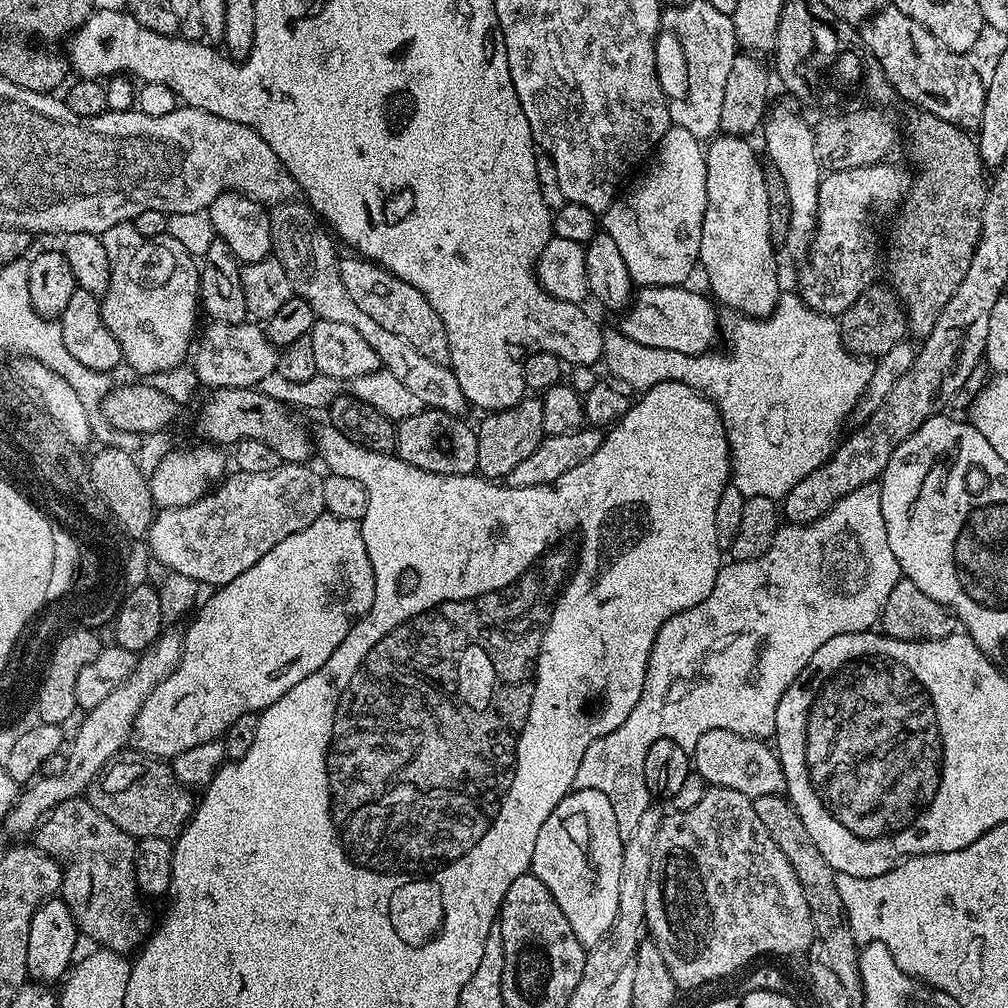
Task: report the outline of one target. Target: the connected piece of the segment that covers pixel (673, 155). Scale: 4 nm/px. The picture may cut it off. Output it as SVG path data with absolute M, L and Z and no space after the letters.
M675 126L668 129L654 149L657 164L629 190L617 195L613 204L602 214L603 231L614 238L626 270L630 270L633 285L640 288L650 286L683 285L684 280L697 267L702 242L702 218L706 214L706 158L705 145L690 130Z

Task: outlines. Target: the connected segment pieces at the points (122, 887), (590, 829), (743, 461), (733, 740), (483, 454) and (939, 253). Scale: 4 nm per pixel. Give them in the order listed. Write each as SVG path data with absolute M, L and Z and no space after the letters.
M77 798L75 800L67 800L61 804L53 806L51 812L36 825L36 831L34 833L34 847L40 852L44 852L50 858L54 858L57 864L60 865L61 877L60 877L60 890L58 893L59 899L66 902L66 906L70 910L70 914L74 918L79 935L81 937L89 936L93 940L93 945L100 948L109 948L112 952L119 952L121 954L131 953L131 948L137 944L137 946L145 943L146 937L150 932L150 924L148 928L148 916L144 913L144 908L140 905L142 901L141 893L136 887L136 867L132 859L136 857L136 840L130 834L123 832L118 826L114 826L114 822L110 822L110 818L106 818L106 814L102 814L98 810L94 810L94 806L87 798Z
M577 788L564 796L562 802L554 806L554 814L542 822L542 830L538 830L538 839L534 841L531 875L537 876L542 886L552 892L554 902L558 902L558 910L566 914L566 922L570 922L574 938L582 942L585 950L598 946L598 942L602 942L614 926L614 918L618 914L618 882L622 878L624 842L610 798L596 788Z
M788 290L781 291L780 297L778 298L778 302L776 303L776 309L769 314L769 316L763 318L757 318L755 316L741 316L739 314L728 314L728 317L723 317L722 324L728 327L728 352L716 352L717 350L709 350L707 352L702 352L700 355L695 356L694 354L678 354L678 350L658 350L657 348L651 348L650 346L638 346L634 342L630 342L630 338L626 338L626 334L622 334L620 332L619 327L612 326L612 329L607 329L604 332L604 337L602 338L602 364L605 368L607 375L617 376L618 378L622 378L622 382L626 382L633 388L633 390L647 390L653 388L656 384L661 384L663 380L676 380L680 384L685 384L686 386L690 386L695 392L699 392L701 396L704 397L705 400L709 400L713 406L719 410L720 417L722 418L722 422L724 423L724 429L726 430L726 438L728 439L728 455L732 457L732 471L730 473L730 484L731 487L737 488L740 493L743 494L744 497L750 496L771 496L773 498L783 498L784 495L791 488L793 488L796 483L798 483L802 478L806 478L806 474L810 474L814 470L818 470L818 466L822 466L828 459L832 456L833 452L836 451L838 447L838 441L841 439L842 431L840 432L840 427L844 424L844 419L847 416L850 416L856 409L857 402L863 398L865 392L868 390L868 383L870 382L870 378L872 377L872 370L874 367L873 361L868 358L861 358L858 356L852 355L851 352L845 348L842 341L840 341L840 321L835 316L824 316L820 312L816 312L812 308L808 308L806 306L806 302L800 295L798 295L795 291L788 292Z
M706 730L698 738L698 746L690 749L694 771L713 788L729 788L753 798L766 794L781 795L785 791L784 771L780 757L771 743L754 736L734 734L730 730Z
M539 398L519 400L501 412L487 413L480 426L475 429L478 442L476 472L486 480L503 481L512 473L514 466L534 454L545 438L542 426L542 402Z
M920 110L908 120L906 140L908 136L908 152L916 163L920 173L915 173L912 186L898 209L900 217L896 220L896 229L892 232L892 245L888 248L888 280L896 293L904 310L908 314L908 327L911 335L923 338L934 330L934 322L938 322L938 314L950 302L954 290L966 278L966 270L970 270L970 262L974 258L976 243L980 240L982 212L988 197L989 181L984 180L986 169L975 139L972 140L967 131L946 122L934 114Z

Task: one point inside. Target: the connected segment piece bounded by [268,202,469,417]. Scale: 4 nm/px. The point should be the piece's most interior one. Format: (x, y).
(299, 243)

